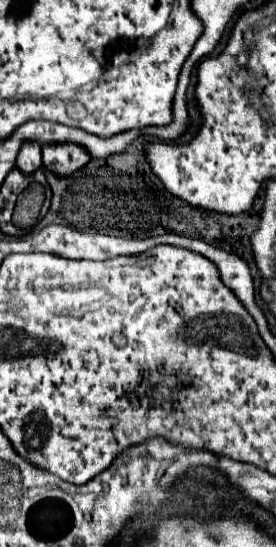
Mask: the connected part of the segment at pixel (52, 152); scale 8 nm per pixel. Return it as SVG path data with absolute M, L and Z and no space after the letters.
M60 142L60 144L44 144L42 160L44 160L46 170L52 170L60 176L68 176L76 172L78 168L82 168L90 160L90 154L80 144Z

